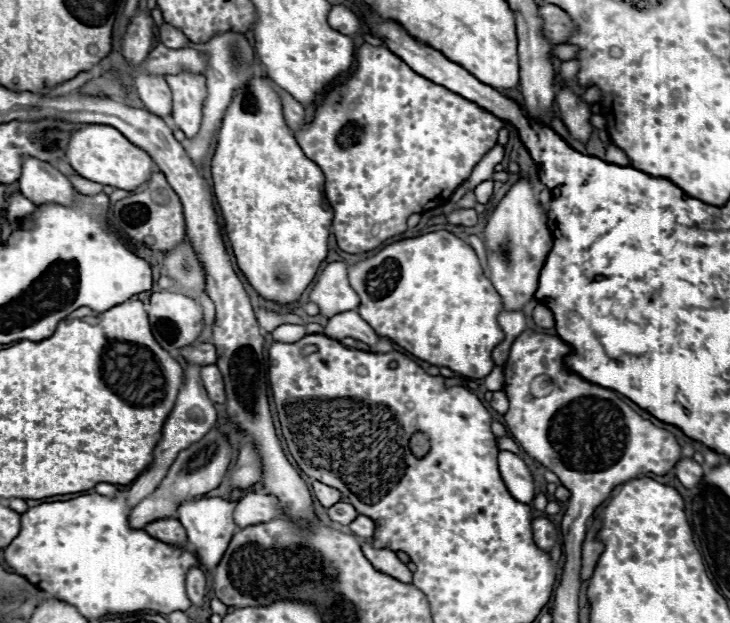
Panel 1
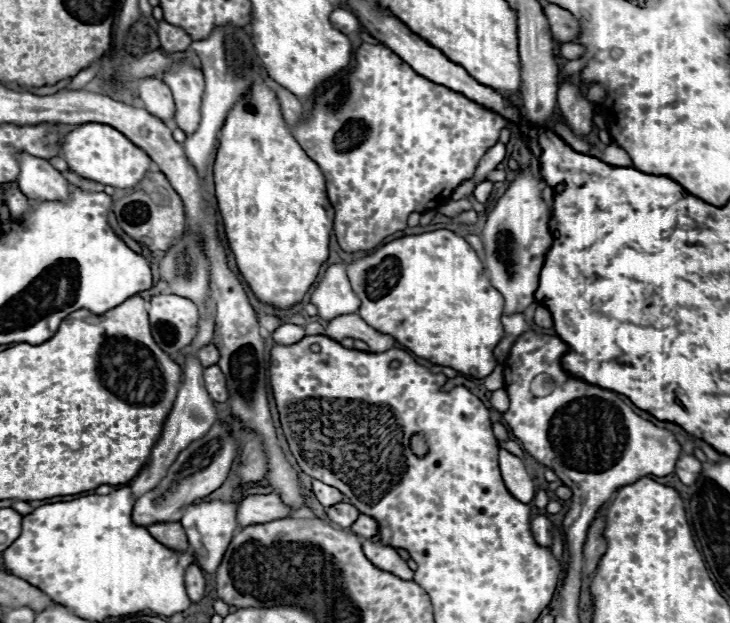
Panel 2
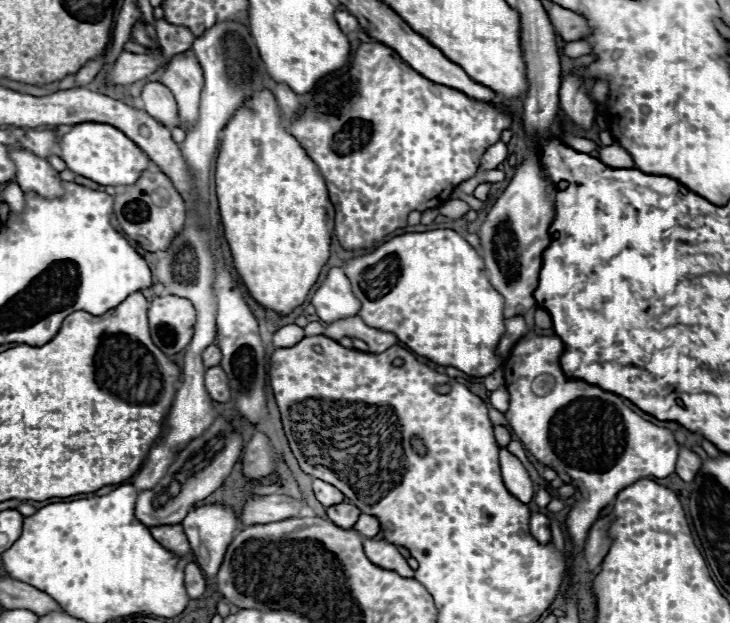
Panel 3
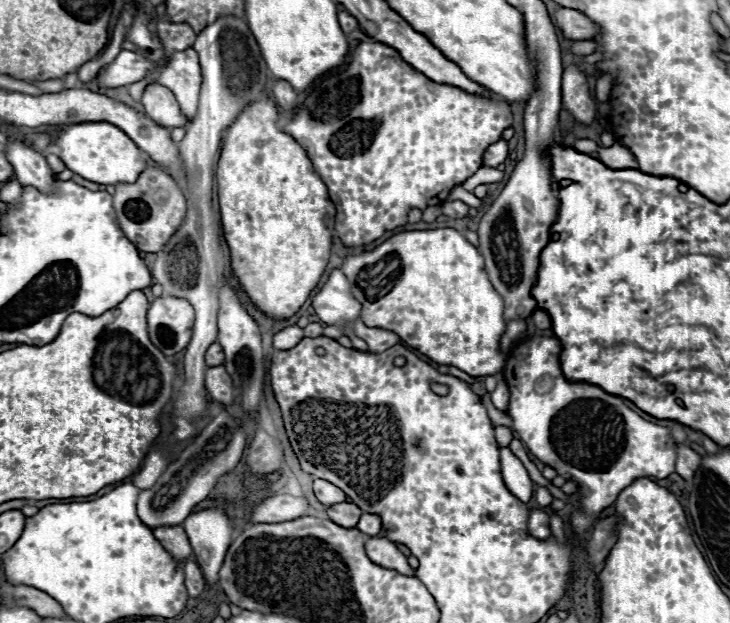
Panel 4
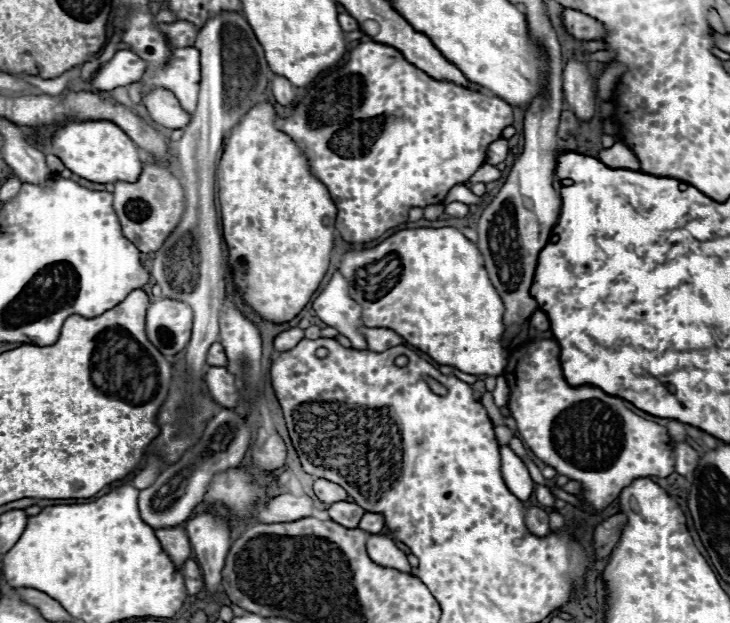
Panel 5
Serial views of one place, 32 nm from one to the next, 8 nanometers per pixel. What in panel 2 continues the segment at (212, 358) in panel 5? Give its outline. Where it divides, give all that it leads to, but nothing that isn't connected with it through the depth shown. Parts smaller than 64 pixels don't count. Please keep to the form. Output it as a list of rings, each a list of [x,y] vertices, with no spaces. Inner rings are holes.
[[[208,344],[208,346],[202,346],[202,348],[196,352],[196,358],[200,360],[202,366],[214,366],[214,364],[218,362],[220,354],[218,354],[218,350],[216,350],[214,344]]]

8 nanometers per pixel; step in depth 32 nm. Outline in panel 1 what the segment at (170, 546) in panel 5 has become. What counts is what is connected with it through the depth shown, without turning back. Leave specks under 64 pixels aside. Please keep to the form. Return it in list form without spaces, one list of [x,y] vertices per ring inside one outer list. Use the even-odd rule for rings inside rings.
[[[160,518],[154,520],[150,524],[144,526],[144,530],[168,544],[176,544],[176,546],[186,546],[186,530],[180,526],[180,522],[176,518]]]

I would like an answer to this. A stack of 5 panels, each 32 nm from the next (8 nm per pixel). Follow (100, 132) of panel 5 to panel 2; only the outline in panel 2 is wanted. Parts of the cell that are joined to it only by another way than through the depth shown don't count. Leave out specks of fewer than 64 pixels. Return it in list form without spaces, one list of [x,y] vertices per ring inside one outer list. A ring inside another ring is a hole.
[[[82,124],[74,128],[64,142],[64,160],[68,162],[72,172],[80,174],[82,178],[114,188],[138,186],[152,164],[144,150],[134,146],[122,132],[108,124]]]

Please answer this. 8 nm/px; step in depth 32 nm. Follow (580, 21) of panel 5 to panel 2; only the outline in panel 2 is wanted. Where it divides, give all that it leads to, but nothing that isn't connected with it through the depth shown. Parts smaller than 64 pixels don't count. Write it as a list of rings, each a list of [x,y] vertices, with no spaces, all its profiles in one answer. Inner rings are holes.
[[[548,4],[548,6],[544,6],[544,16],[548,20],[548,28],[550,28],[554,42],[564,44],[564,42],[574,40],[580,34],[578,20],[564,8],[560,8],[556,4]]]

